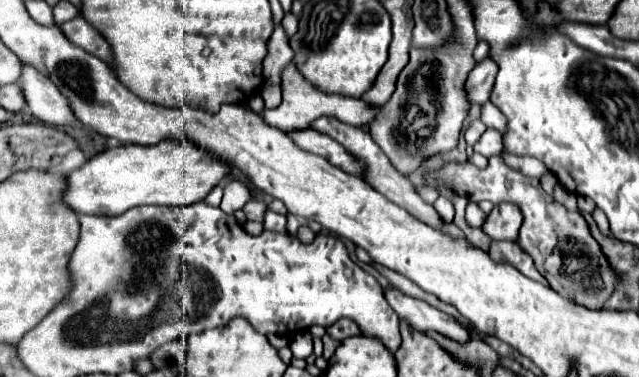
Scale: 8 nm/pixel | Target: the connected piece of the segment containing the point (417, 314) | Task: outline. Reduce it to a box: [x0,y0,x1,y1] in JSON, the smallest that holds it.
[385,287,471,343]

